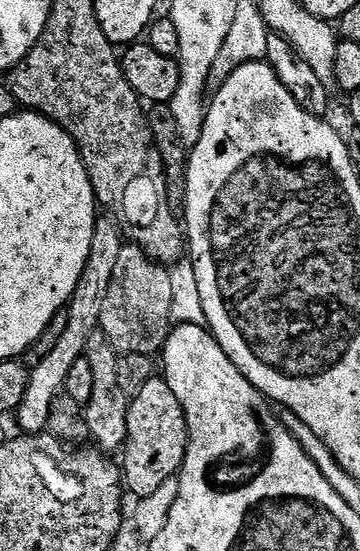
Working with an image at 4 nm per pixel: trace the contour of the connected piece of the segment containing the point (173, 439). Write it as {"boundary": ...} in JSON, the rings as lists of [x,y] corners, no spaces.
{"boundary":[[[164,378],[150,380],[140,394],[130,401],[128,410],[128,438],[124,445],[126,457],[120,460],[124,469],[124,488],[134,498],[152,494],[168,478],[178,476],[186,457],[186,443],[190,432],[186,429],[186,415],[168,382]]]}

